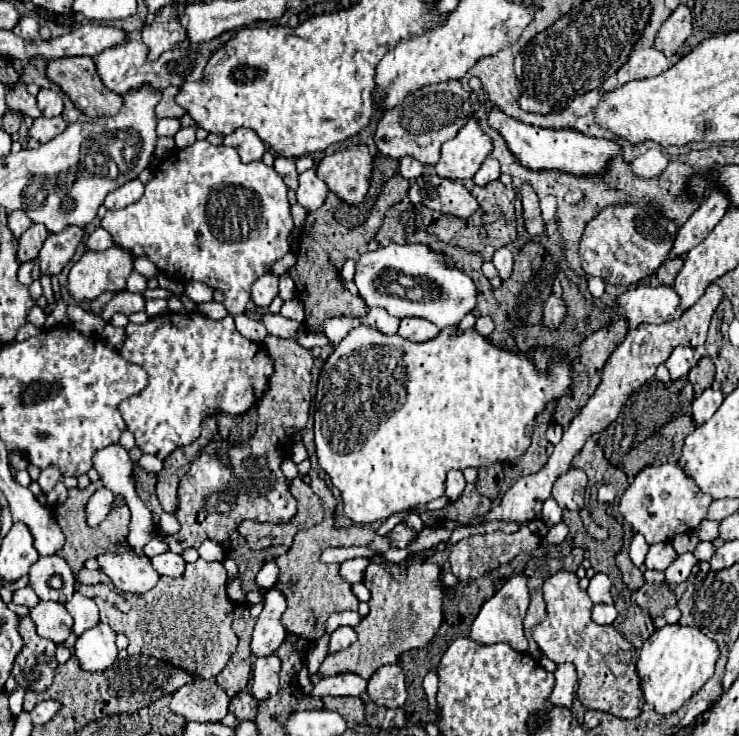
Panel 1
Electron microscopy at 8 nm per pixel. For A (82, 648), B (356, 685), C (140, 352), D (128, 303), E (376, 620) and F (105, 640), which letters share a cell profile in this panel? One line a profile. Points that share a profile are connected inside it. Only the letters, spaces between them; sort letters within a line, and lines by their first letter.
A F
B
C
D
E

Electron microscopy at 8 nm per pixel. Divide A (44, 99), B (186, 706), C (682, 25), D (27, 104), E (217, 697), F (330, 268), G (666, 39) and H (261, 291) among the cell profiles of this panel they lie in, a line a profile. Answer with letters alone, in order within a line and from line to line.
A
B E
C G
D
F
H

